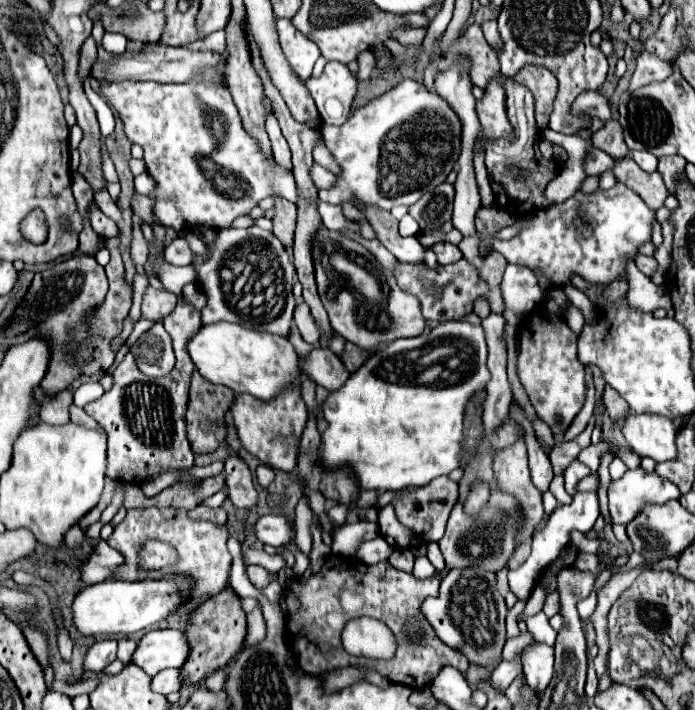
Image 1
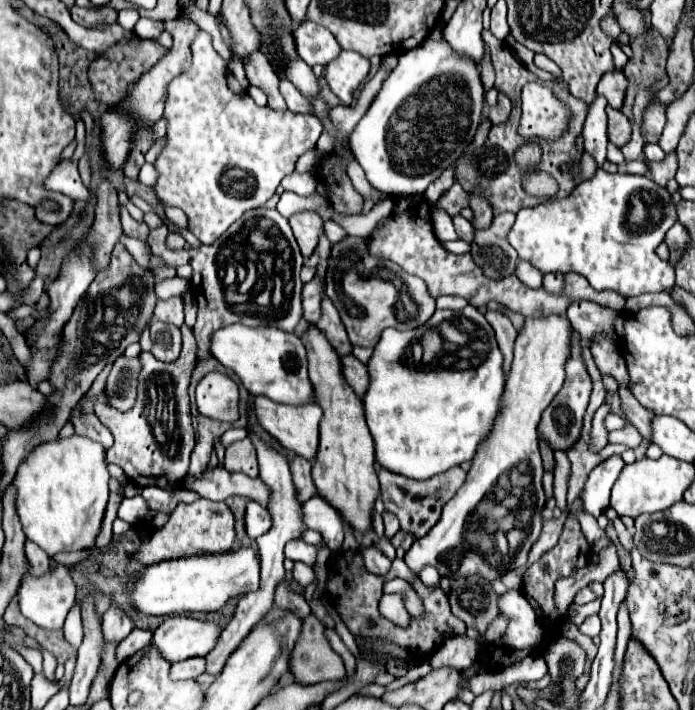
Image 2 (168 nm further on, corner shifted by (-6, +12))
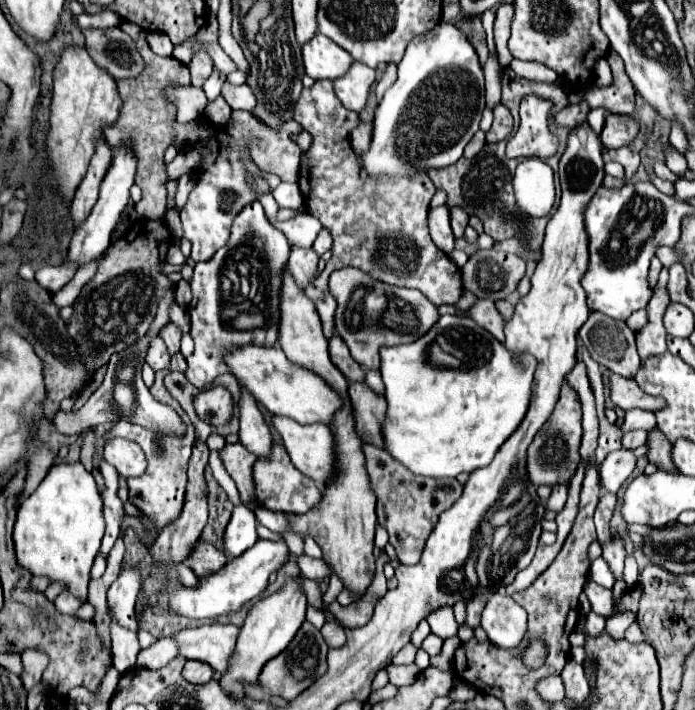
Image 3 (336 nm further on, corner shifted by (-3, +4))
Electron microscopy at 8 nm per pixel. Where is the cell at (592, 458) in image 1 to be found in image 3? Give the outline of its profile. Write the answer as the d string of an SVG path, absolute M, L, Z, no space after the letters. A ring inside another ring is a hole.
M633 430L633 432L627 432L627 434L623 436L623 440L621 440L623 448L627 448L627 450L635 450L635 448L643 446L645 442L647 442L647 432L645 432L645 430Z

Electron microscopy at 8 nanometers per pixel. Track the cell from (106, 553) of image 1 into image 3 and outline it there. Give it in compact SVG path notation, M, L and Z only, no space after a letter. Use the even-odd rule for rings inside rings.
M197 540L193 550L189 552L185 566L189 566L195 574L217 572L221 564L227 562L227 556L209 540Z

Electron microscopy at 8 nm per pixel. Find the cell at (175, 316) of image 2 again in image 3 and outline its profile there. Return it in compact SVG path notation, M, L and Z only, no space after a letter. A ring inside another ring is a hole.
M169 322L165 328L161 328L161 334L159 334L163 340L165 340L165 344L167 344L167 348L169 348L169 352L171 354L175 354L177 350L179 350L179 340L181 340L181 328L177 326L177 324L173 324L173 322Z

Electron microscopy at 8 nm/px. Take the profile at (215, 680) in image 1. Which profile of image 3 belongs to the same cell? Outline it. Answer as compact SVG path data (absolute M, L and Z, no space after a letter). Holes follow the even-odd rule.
M257 540L257 544L249 550L245 550L237 558L229 558L227 564L213 574L199 576L197 586L185 586L177 584L169 592L169 610L177 612L179 616L195 618L195 620L207 620L207 618L218 618L238 611L243 604L251 598L259 596L267 588L269 576L277 570L277 566L283 566L285 560L289 560L289 550L285 542L271 542L271 540Z

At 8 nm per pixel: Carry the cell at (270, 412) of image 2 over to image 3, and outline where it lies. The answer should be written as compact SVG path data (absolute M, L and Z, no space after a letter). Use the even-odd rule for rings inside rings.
M273 416L273 426L277 430L277 434L281 436L281 442L287 450L287 454L291 456L291 462L309 478L313 478L317 482L319 488L325 486L325 482L329 480L329 476L333 476L333 466L335 466L335 458L333 458L333 434L329 430L329 426L325 424L299 424L291 418L285 416Z

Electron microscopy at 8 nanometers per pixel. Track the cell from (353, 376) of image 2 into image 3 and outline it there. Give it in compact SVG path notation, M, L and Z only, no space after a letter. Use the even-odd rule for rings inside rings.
M349 382L355 430L367 444L381 446L381 422L385 418L385 398L375 394L365 382Z

